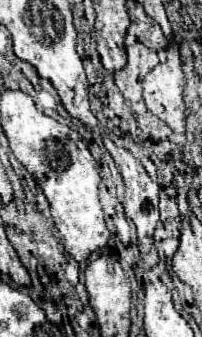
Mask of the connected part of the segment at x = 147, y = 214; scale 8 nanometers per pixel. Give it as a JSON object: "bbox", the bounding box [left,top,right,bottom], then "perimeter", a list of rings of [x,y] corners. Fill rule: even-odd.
{"bbox":[104,136,160,254],"perimeter":[[[104,136],[104,146],[106,150],[112,154],[114,162],[116,162],[116,168],[120,170],[122,174],[122,180],[124,180],[124,186],[126,186],[126,198],[124,198],[124,210],[126,210],[126,216],[134,220],[136,228],[138,228],[138,242],[140,242],[140,252],[142,254],[148,254],[154,246],[154,240],[152,240],[152,234],[154,234],[154,228],[156,228],[156,222],[160,220],[160,214],[158,214],[158,184],[150,180],[148,172],[144,170],[144,166],[132,156],[132,152],[124,150],[124,148],[118,148],[108,136]]]}

